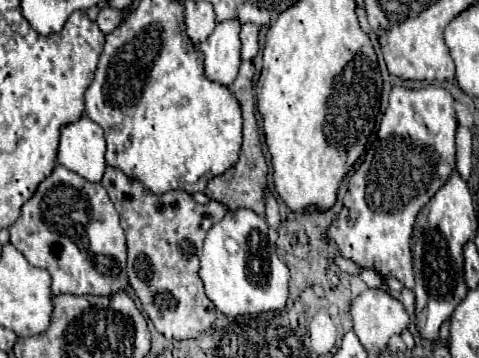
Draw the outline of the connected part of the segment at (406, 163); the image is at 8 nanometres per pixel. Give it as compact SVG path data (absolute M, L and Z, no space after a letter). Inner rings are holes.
M394 86L376 140L366 150L364 162L350 172L352 206L342 206L338 218L330 224L330 236L344 258L374 268L380 276L396 278L406 288L414 288L408 246L416 214L456 166L454 134L458 122L452 102L450 92L438 86L418 90Z

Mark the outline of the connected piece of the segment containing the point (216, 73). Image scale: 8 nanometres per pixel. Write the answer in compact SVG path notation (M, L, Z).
M224 20L200 44L204 52L204 68L210 80L232 84L240 68L240 20Z

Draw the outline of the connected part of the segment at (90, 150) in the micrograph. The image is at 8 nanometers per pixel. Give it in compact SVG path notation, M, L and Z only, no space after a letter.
M88 116L62 126L58 162L90 182L100 182L104 176L104 132Z

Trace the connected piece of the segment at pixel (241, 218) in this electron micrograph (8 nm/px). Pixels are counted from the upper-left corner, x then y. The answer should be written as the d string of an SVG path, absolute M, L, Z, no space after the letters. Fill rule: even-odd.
M240 208L240 212L226 212L226 216L208 230L204 254L200 258L200 276L206 296L216 304L218 312L226 316L282 310L288 300L288 268L280 262L276 244L268 242L266 220L248 208ZM254 234L258 234L260 244L256 244L256 258L250 258L254 248L250 240Z

